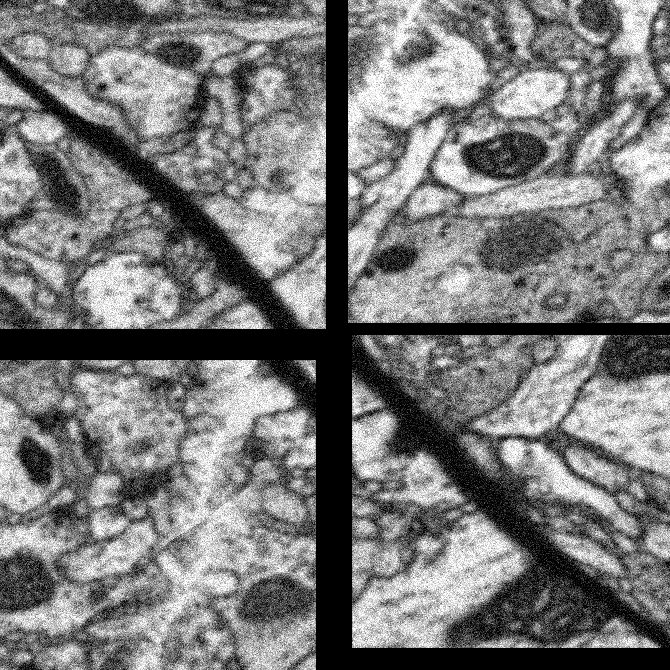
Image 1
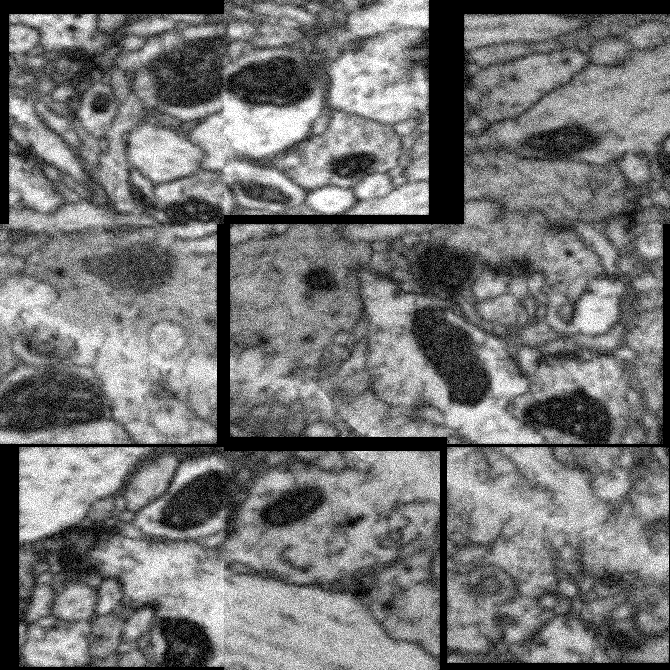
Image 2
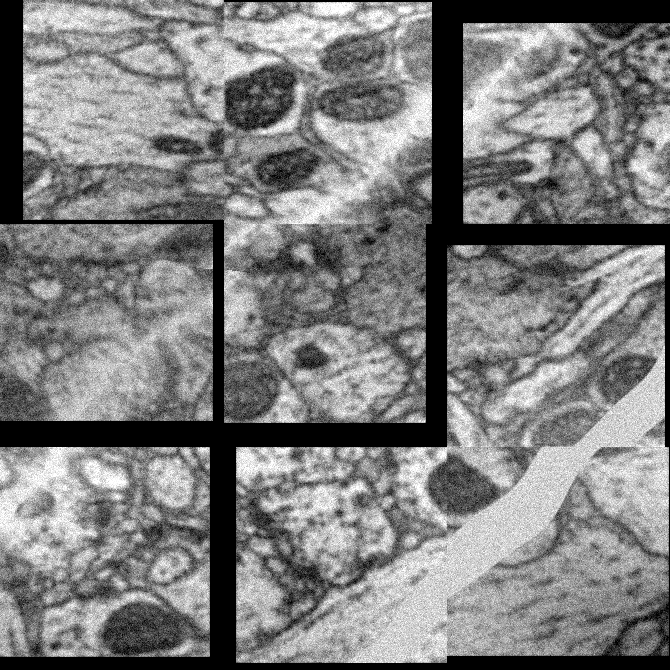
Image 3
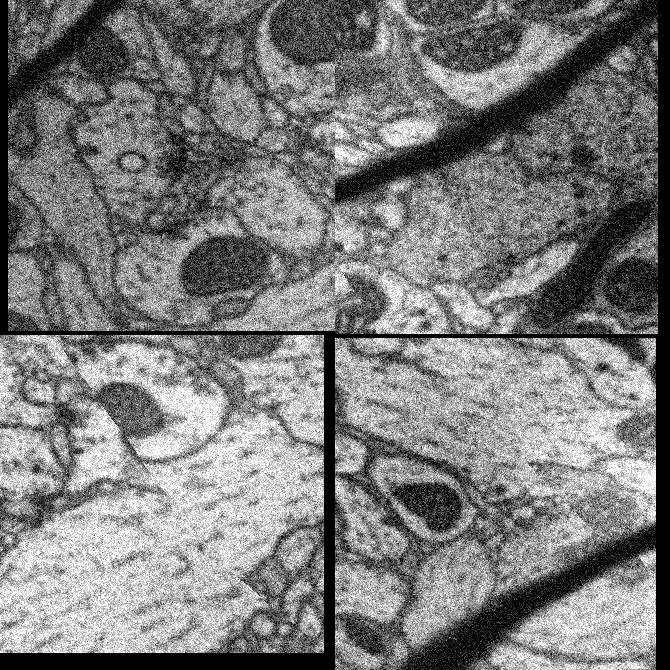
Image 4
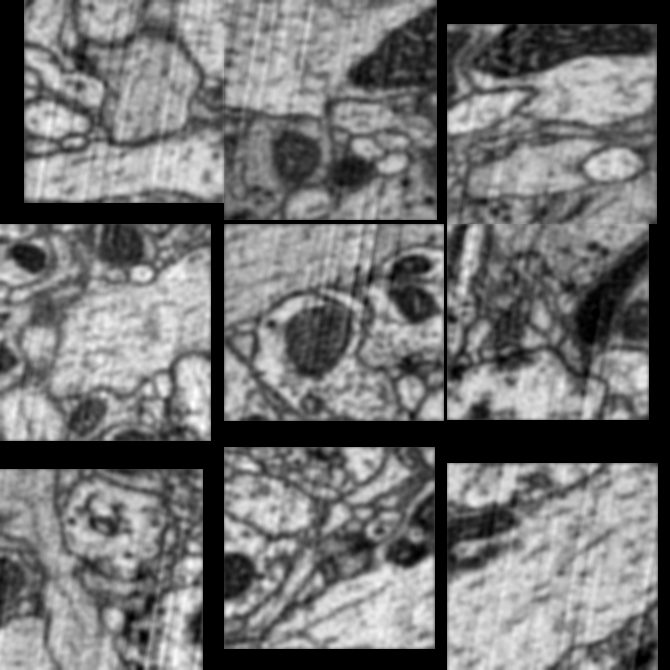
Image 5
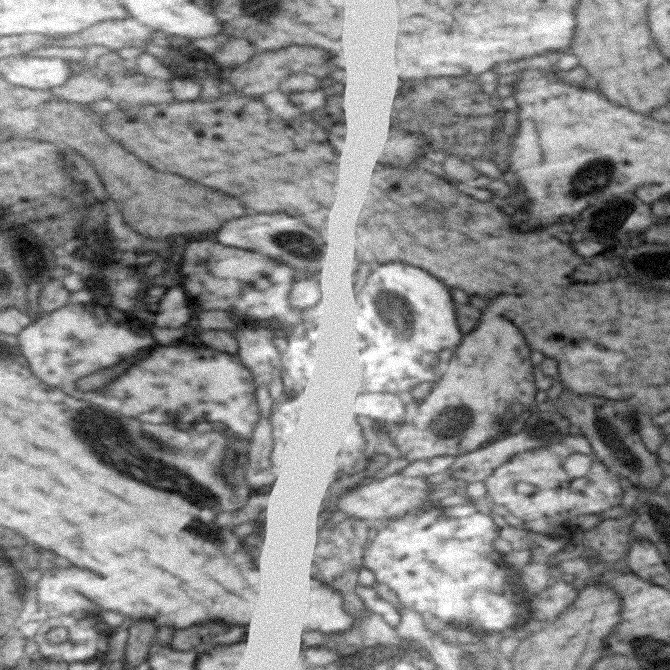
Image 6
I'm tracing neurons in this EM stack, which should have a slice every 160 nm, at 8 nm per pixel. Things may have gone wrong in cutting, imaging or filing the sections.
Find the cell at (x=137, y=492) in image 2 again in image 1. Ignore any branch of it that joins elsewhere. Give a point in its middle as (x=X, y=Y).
(x=602, y=472)

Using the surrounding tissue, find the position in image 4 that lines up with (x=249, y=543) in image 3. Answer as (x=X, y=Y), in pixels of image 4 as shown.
(x=282, y=168)

